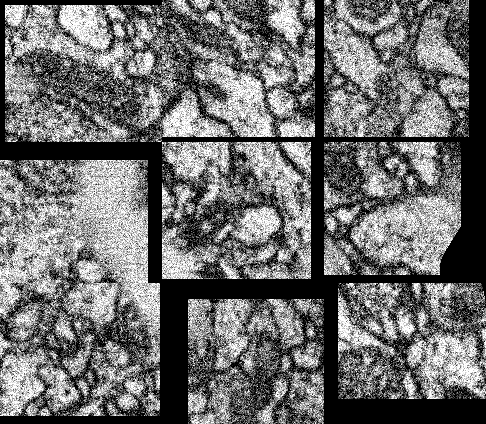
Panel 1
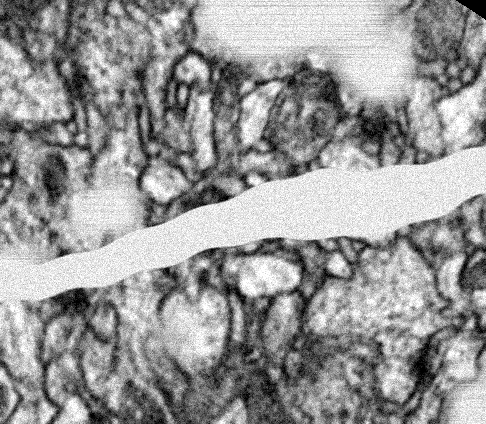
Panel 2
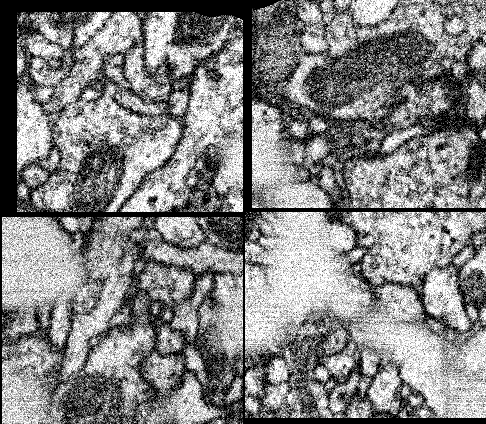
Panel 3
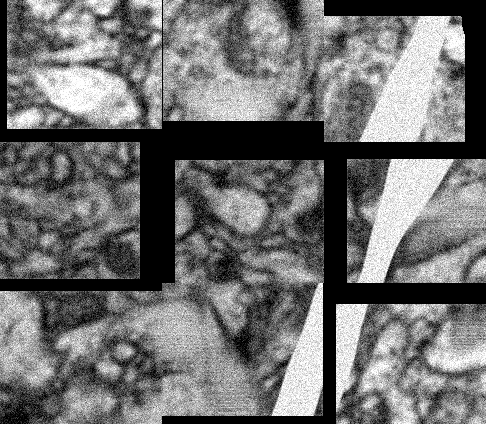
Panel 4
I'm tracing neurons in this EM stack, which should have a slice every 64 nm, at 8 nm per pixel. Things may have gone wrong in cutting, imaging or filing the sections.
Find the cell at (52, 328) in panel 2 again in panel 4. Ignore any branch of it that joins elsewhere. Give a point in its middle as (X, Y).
(480, 412)

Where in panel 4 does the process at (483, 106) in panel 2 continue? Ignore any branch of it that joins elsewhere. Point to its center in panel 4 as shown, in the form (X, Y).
(99, 96)

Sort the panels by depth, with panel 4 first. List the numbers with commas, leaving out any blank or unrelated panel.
4, 3, 1, 2

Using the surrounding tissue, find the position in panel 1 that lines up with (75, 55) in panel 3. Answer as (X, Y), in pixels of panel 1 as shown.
(369, 43)

